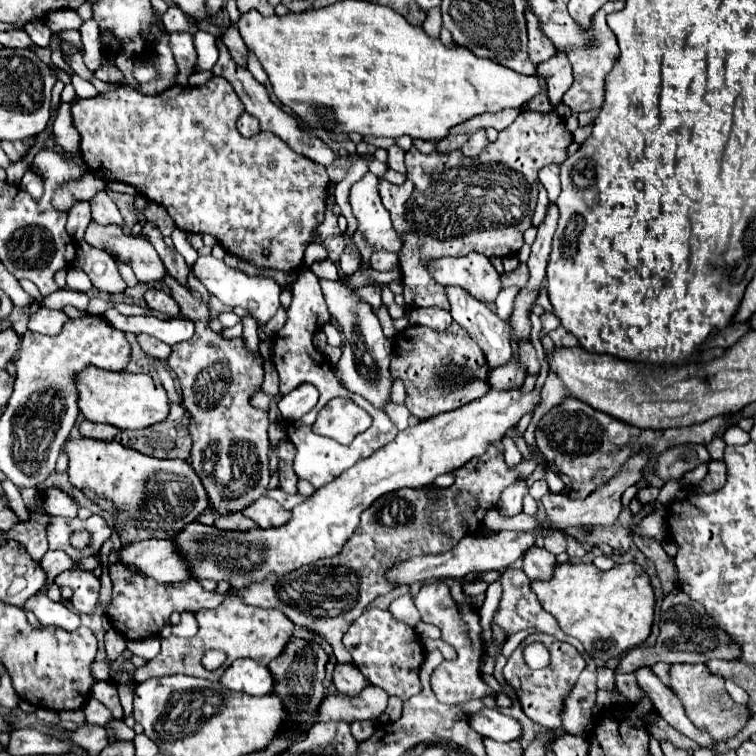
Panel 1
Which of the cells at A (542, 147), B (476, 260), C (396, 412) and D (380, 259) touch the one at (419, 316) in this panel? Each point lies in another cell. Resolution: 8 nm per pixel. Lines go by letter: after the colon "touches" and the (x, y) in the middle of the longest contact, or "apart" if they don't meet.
A: touches (431, 306)
B: apart
C: apart
D: apart

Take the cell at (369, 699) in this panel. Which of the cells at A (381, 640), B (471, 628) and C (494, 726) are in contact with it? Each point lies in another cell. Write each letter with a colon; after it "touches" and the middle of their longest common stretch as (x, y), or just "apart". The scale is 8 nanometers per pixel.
A: touches (380, 687)
B: apart
C: apart

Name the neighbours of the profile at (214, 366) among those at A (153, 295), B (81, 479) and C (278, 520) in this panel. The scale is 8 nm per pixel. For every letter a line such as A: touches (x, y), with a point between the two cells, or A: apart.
A: touches (176, 302)
B: touches (201, 483)
C: touches (253, 503)

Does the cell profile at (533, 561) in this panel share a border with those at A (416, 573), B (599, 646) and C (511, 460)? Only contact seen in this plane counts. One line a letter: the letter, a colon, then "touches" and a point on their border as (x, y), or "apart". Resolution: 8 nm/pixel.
A: touches (527, 549)
B: touches (546, 579)
C: apart

